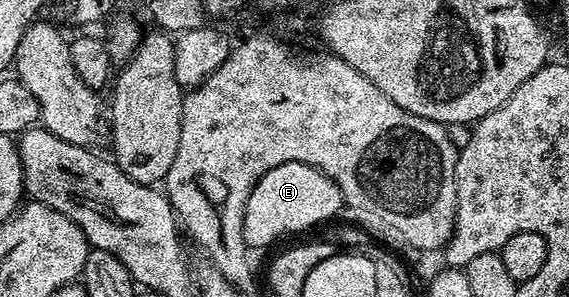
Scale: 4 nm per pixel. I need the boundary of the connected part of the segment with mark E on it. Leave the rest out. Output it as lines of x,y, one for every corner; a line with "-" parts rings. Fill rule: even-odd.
300,161
286,163
266,171
262,179
254,187
250,199
246,203
244,212
244,238
246,243
253,249
260,249
271,241
279,239
283,233
300,233
311,225
320,225
339,214
344,205
344,196
338,191
338,187
329,179
325,173
315,169
313,165
304,165

